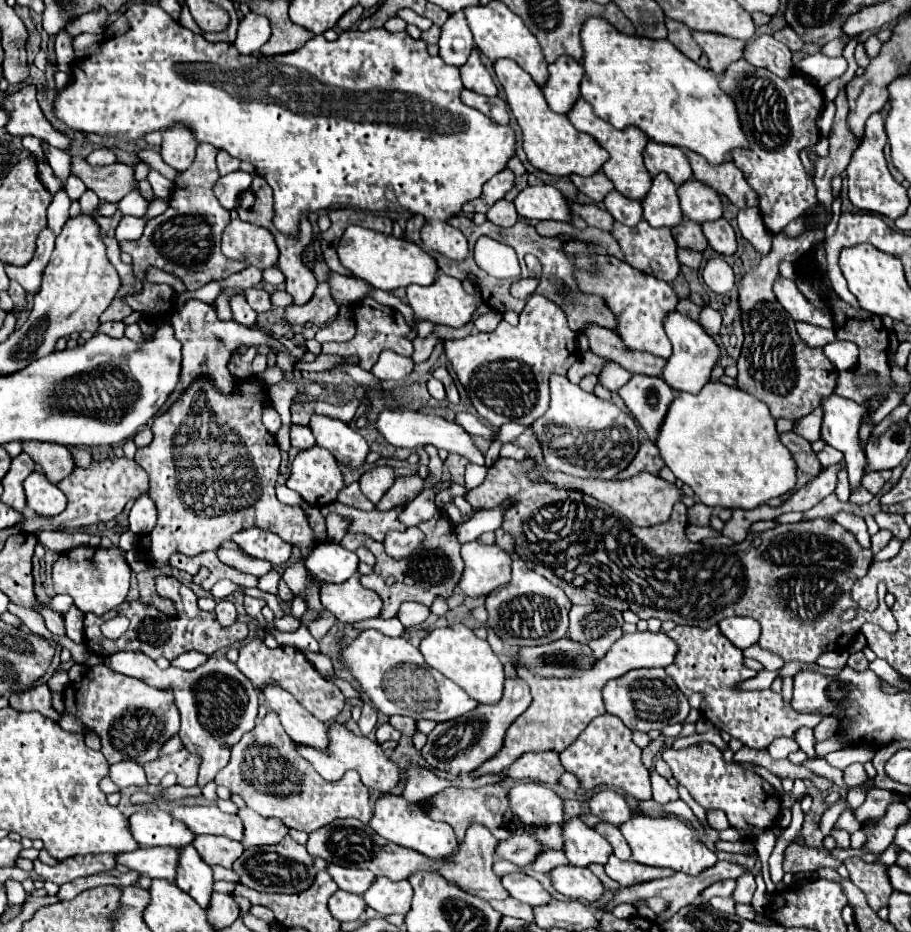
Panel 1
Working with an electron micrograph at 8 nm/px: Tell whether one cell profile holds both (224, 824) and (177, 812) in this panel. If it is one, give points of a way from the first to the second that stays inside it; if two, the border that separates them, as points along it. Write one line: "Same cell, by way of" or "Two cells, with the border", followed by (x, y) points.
Same cell, by way of (201, 817)

